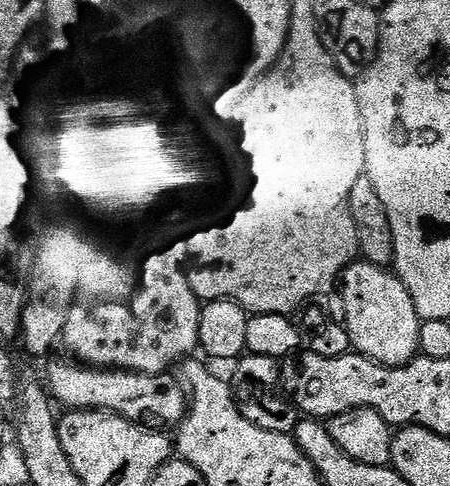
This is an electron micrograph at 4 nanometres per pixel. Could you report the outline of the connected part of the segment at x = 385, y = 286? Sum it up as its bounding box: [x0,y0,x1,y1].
[340,262,422,368]

